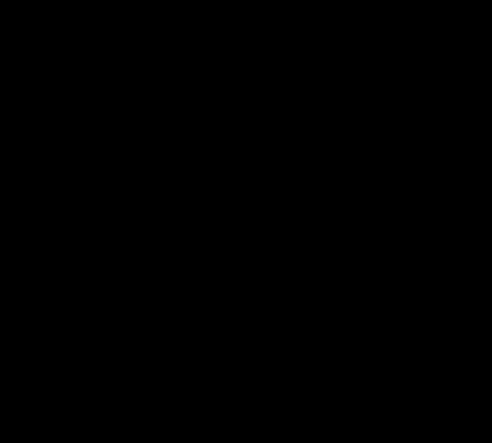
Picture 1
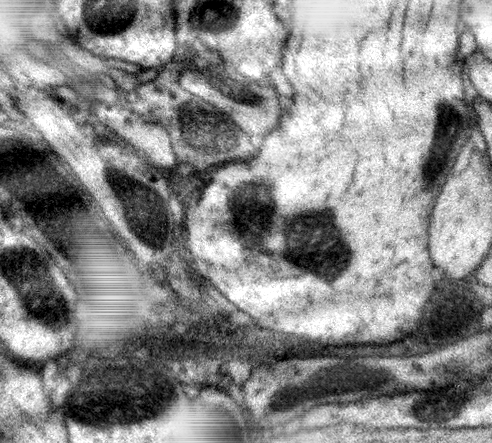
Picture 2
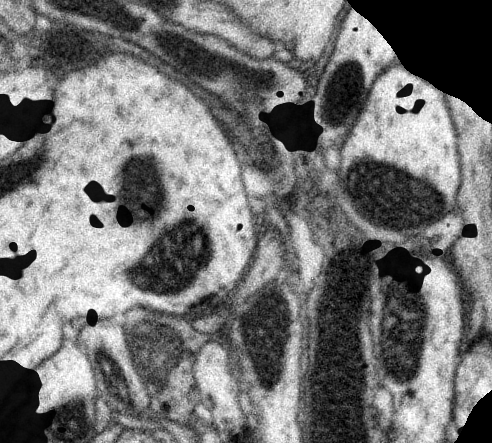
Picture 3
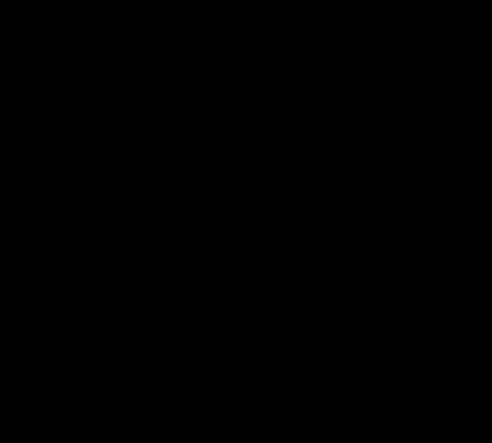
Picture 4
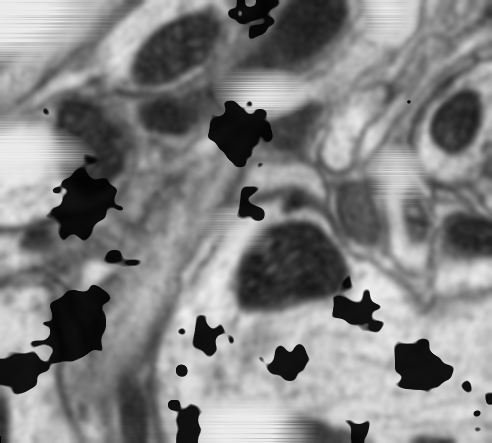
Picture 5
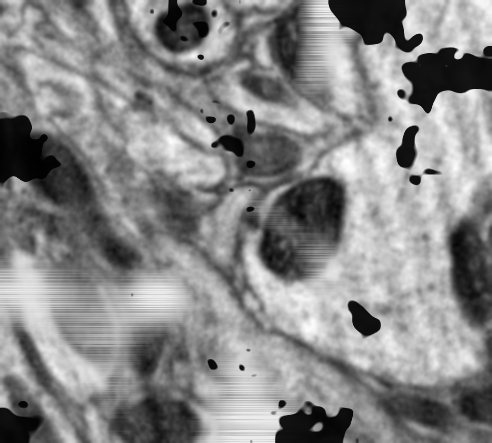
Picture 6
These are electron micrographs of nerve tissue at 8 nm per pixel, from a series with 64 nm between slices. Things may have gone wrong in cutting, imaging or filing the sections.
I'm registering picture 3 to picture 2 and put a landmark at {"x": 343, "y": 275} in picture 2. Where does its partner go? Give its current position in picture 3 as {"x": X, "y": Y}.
{"x": 137, "y": 150}

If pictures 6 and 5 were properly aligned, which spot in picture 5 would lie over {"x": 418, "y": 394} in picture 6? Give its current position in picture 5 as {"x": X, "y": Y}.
{"x": 149, "y": 416}

